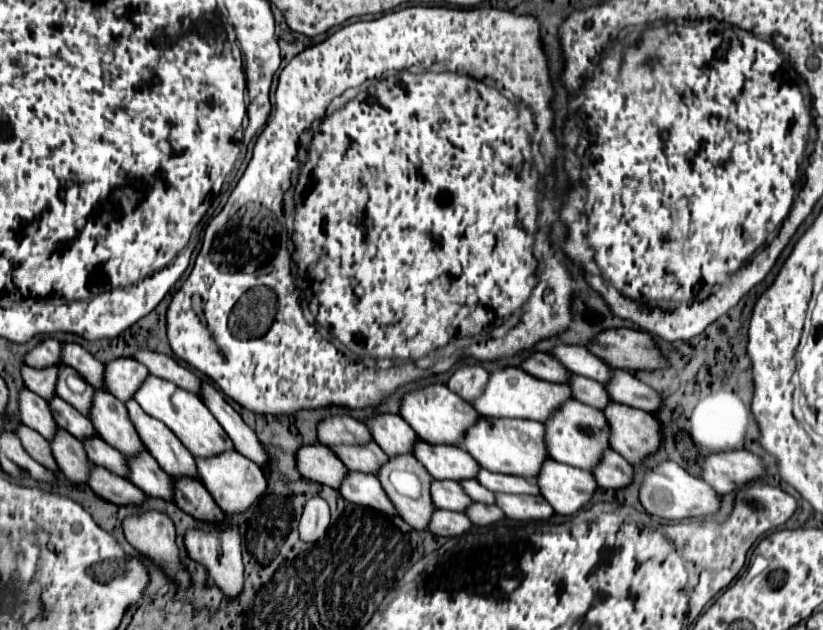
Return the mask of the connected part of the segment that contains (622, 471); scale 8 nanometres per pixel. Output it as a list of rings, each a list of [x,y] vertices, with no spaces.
[[[605,448],[601,454],[601,460],[591,470],[593,478],[599,482],[601,488],[623,488],[631,484],[633,468],[631,464],[619,456],[615,450]]]

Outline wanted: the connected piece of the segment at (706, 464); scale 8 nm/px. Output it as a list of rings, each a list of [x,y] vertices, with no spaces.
[[[727,450],[705,456],[699,476],[715,492],[727,494],[761,476],[763,472],[765,466],[761,458],[757,458],[755,454],[747,450]]]

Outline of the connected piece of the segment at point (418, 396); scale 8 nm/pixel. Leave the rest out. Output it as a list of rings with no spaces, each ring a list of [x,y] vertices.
[[[429,384],[415,388],[413,392],[407,392],[401,396],[399,402],[399,416],[411,424],[415,434],[431,444],[461,444],[463,432],[477,420],[477,412],[473,412],[473,406],[467,404],[463,398],[453,394],[445,384]]]

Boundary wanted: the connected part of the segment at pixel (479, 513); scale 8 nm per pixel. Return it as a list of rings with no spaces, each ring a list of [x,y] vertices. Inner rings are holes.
[[[473,502],[473,504],[465,510],[465,514],[469,516],[469,520],[471,520],[473,524],[481,524],[481,526],[493,524],[493,522],[497,522],[497,520],[503,518],[503,512],[501,512],[495,504],[487,506],[487,504],[477,504],[477,502]]]

